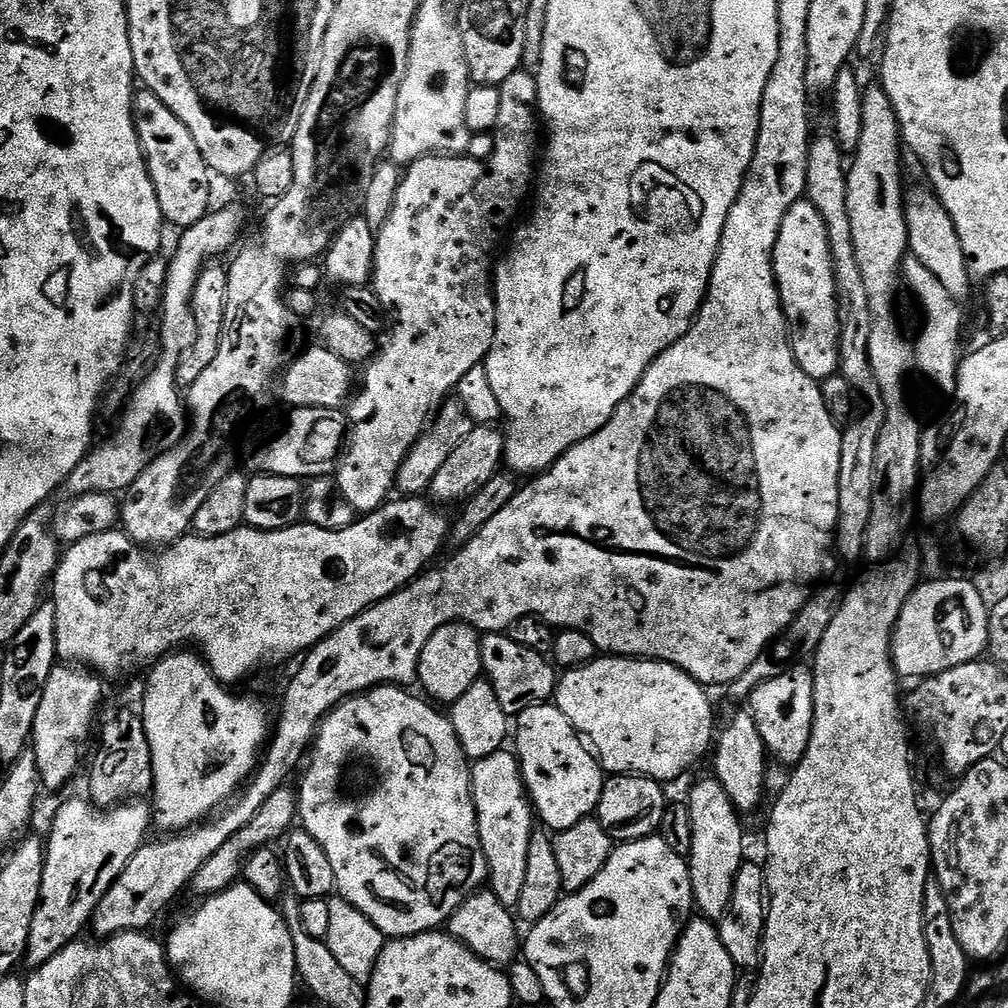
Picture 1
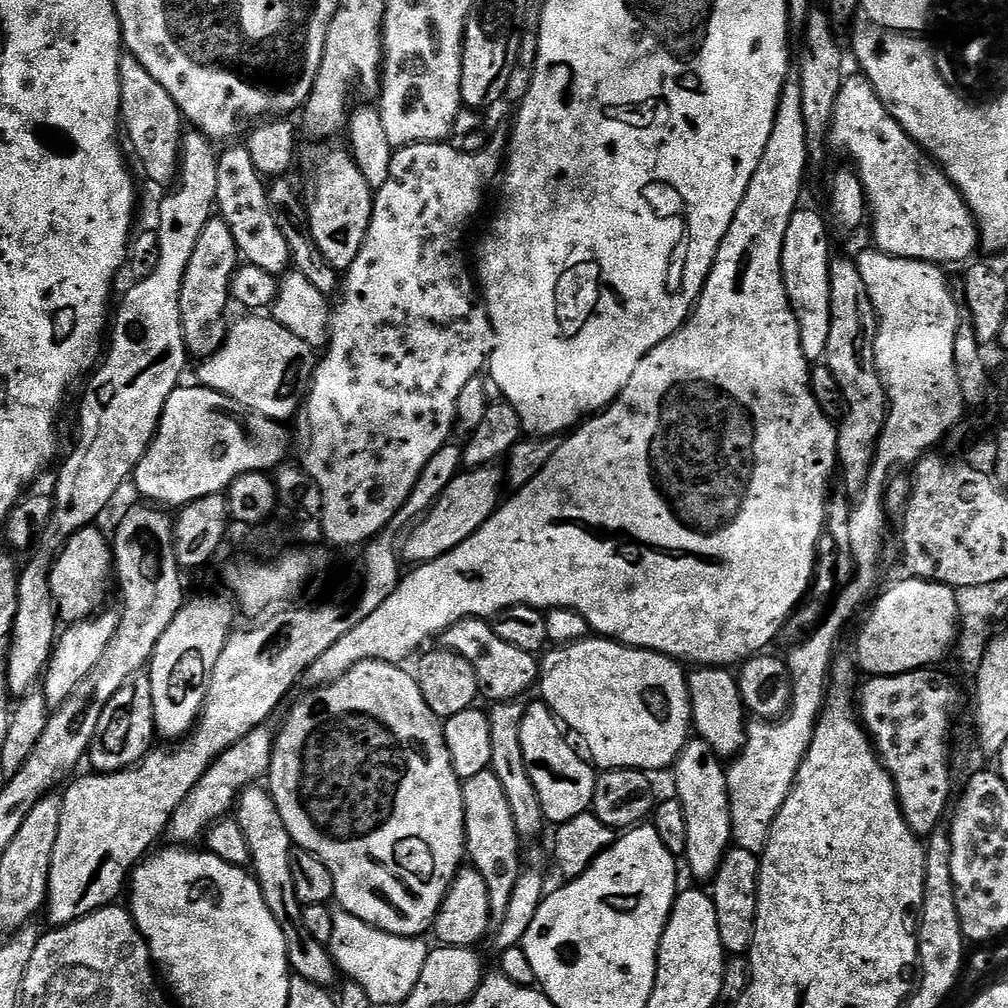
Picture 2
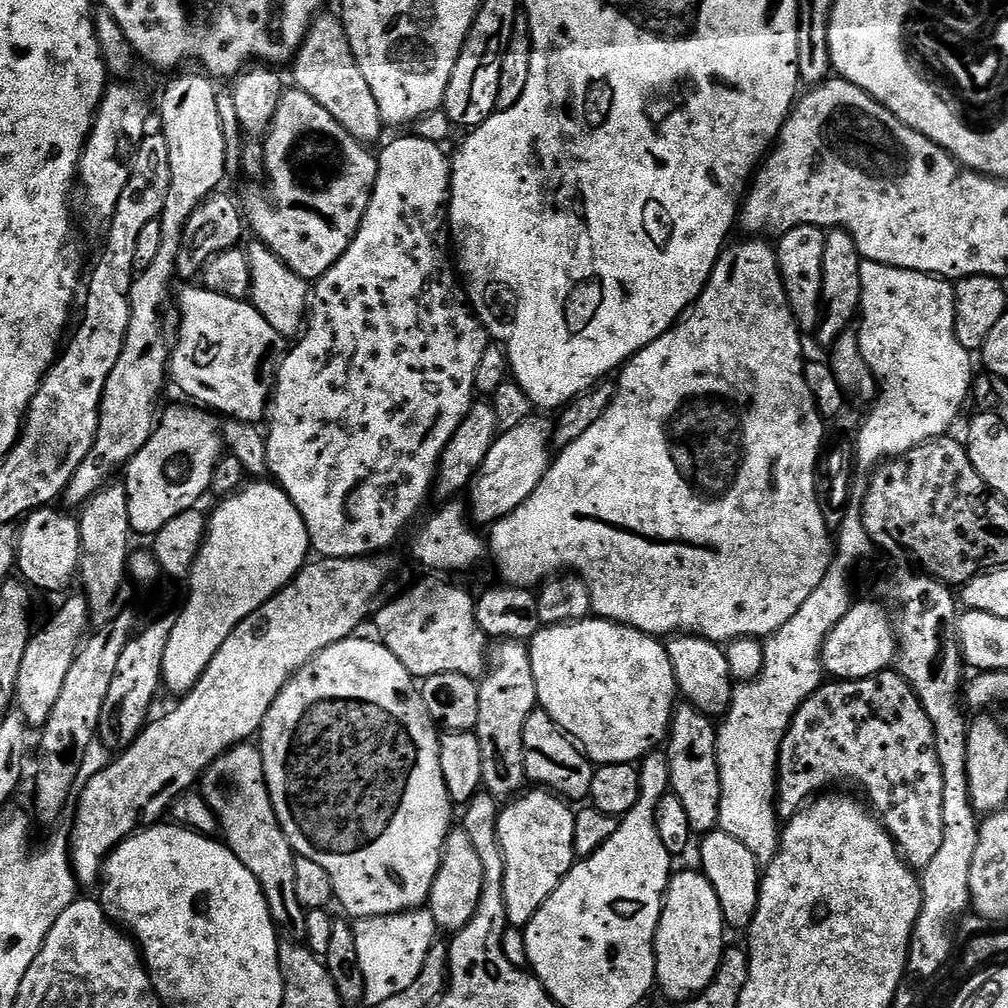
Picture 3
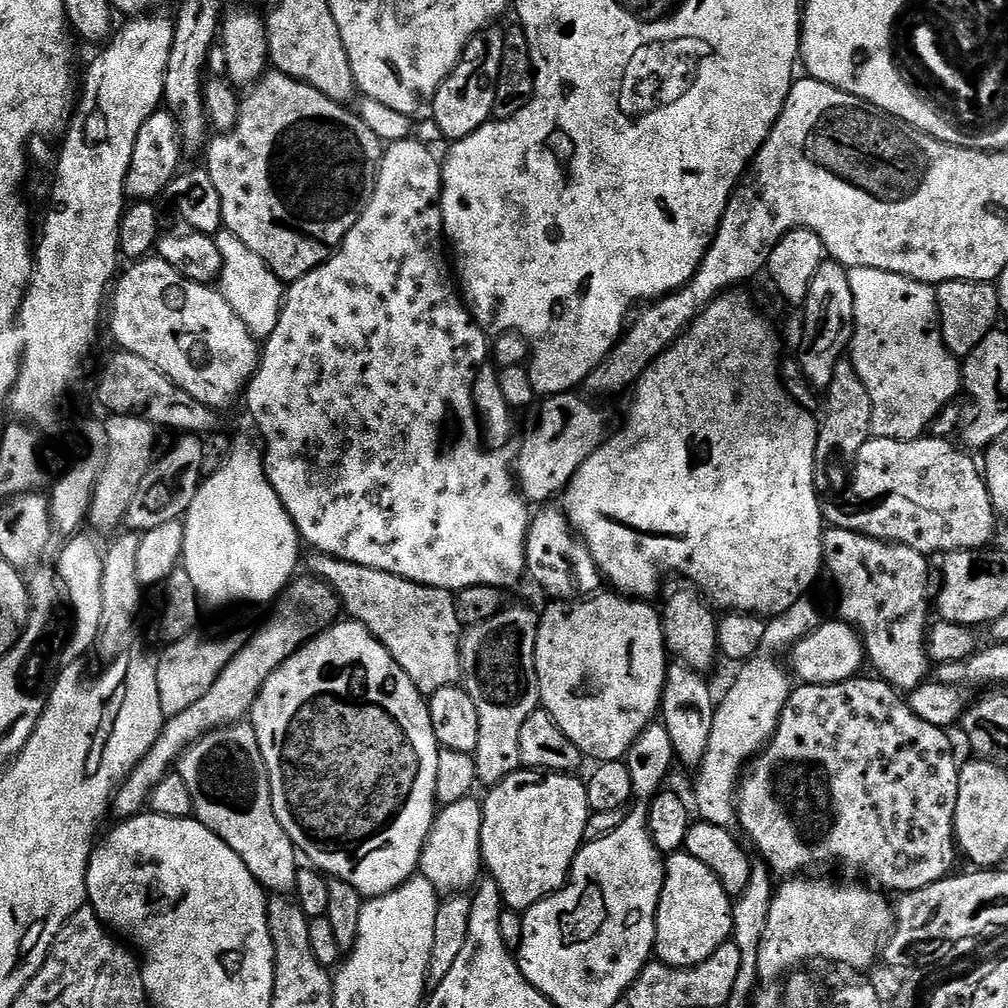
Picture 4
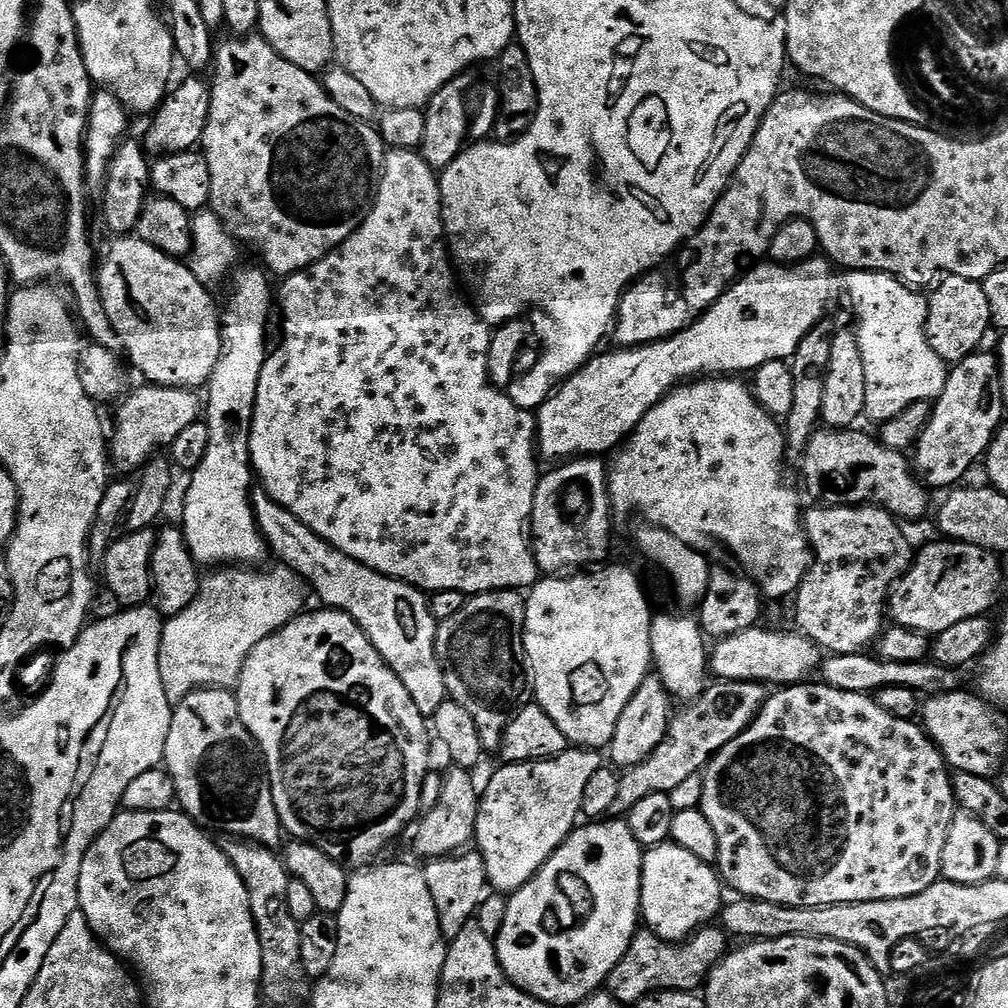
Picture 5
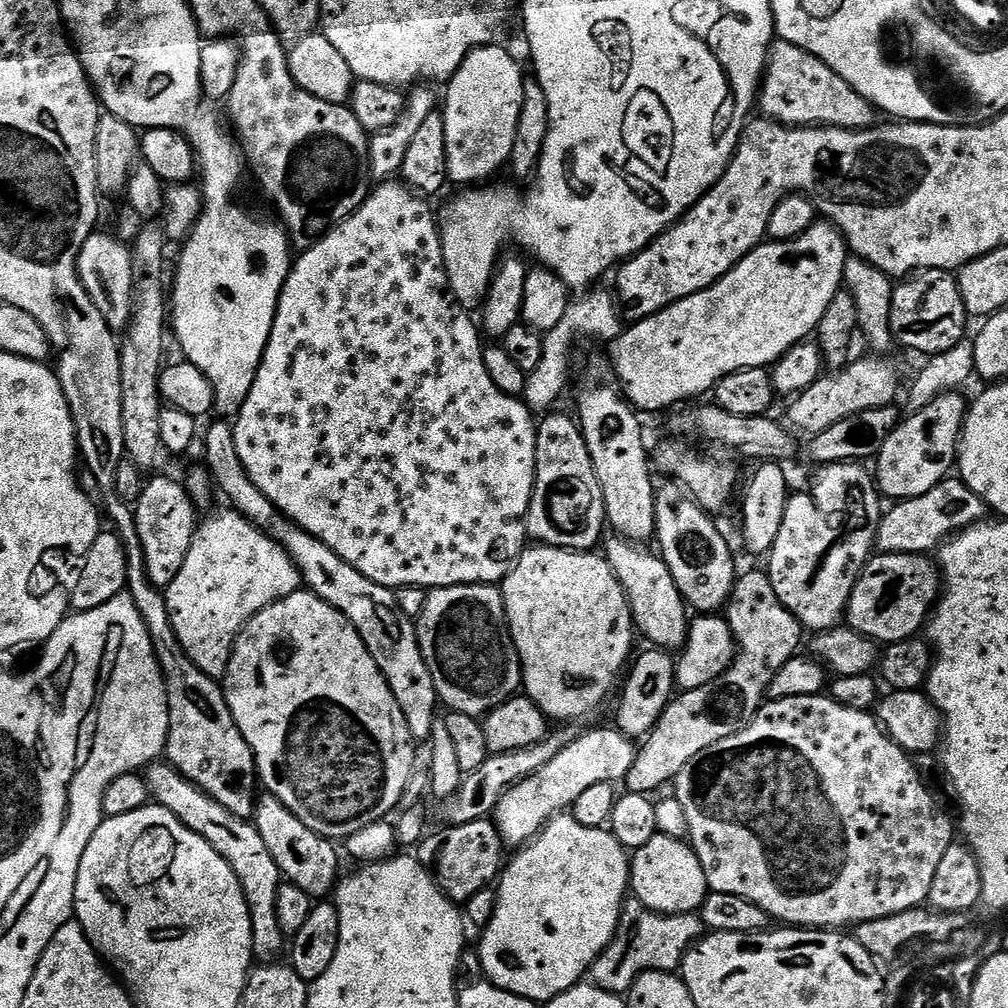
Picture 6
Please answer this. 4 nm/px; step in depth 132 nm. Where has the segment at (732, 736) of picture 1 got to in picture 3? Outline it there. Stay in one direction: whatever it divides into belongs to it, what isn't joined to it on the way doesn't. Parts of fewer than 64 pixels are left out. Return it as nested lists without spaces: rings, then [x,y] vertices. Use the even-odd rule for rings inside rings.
[[[677,634],[671,637],[666,647],[679,695],[700,712],[713,718],[723,718],[732,701],[734,687],[727,651],[704,636],[691,634]]]

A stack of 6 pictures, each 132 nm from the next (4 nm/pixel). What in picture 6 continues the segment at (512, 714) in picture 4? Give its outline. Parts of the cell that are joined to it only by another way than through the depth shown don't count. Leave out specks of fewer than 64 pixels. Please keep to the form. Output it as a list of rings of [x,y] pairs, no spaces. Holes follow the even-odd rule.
[[[455,584],[428,592],[422,614],[415,617],[416,637],[422,658],[434,678],[436,695],[445,709],[483,718],[517,695],[522,688],[520,655],[514,646],[504,605],[504,593],[495,584]]]

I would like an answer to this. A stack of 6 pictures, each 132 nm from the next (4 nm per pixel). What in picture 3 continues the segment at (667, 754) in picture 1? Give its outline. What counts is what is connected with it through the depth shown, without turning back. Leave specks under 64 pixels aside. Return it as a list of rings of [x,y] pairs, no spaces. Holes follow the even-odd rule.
[[[589,618],[573,624],[549,624],[541,627],[540,631],[530,641],[528,649],[534,670],[534,686],[539,707],[565,732],[579,747],[593,765],[602,764],[636,764],[644,759],[649,752],[655,752],[668,739],[668,730],[672,727],[672,714],[678,704],[678,689],[674,670],[670,666],[667,647],[657,637],[648,636],[625,624],[615,624],[613,620]]]

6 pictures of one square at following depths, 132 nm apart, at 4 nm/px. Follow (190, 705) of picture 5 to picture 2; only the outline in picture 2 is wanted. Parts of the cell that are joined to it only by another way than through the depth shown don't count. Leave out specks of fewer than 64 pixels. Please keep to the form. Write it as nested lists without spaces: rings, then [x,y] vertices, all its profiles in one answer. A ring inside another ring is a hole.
[[[251,786],[244,789],[234,805],[234,818],[242,834],[246,834],[246,846],[250,846],[252,859],[250,868],[260,883],[262,898],[266,898],[266,906],[270,906],[270,914],[274,914],[274,922],[282,926],[289,969],[295,975],[306,978],[306,982],[314,982],[318,986],[331,989],[337,983],[336,962],[332,959],[331,951],[325,945],[319,944],[306,931],[306,925],[302,922],[304,905],[298,902],[294,877],[290,875],[290,854],[294,845],[286,830],[286,822],[282,822],[282,814],[278,814],[278,806],[272,800],[272,794],[267,787]]]

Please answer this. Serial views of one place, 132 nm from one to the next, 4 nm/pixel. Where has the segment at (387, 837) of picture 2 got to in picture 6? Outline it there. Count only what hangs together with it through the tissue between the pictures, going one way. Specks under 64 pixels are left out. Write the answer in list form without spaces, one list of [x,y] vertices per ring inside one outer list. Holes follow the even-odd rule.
[[[301,590],[254,614],[254,618],[250,618],[250,622],[239,632],[232,646],[232,657],[228,663],[228,671],[222,677],[222,687],[226,702],[234,714],[234,722],[238,730],[242,730],[242,738],[246,738],[250,750],[256,755],[256,771],[263,791],[269,796],[278,798],[278,802],[282,802],[282,806],[286,806],[286,810],[290,810],[294,818],[300,819],[305,826],[310,826],[314,834],[322,834],[333,842],[344,842],[350,834],[362,830],[362,826],[368,826],[379,820],[388,820],[400,808],[400,800],[417,767],[418,744],[410,734],[410,726],[406,726],[406,714],[402,714],[398,698],[394,698],[382,670],[378,670],[378,662],[374,662],[358,630],[337,608],[330,606],[313,592]]]

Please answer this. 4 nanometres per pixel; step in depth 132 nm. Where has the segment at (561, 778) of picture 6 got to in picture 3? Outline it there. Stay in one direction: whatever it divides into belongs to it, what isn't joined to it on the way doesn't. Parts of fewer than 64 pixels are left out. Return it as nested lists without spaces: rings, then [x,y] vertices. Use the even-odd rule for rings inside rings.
[[[547,790],[525,791],[515,800],[505,803],[498,818],[498,846],[502,846],[502,858],[506,862],[504,897],[506,898],[506,918],[509,925],[521,930],[538,914],[540,907],[554,894],[564,875],[572,869],[578,857],[574,850],[574,818],[576,812],[569,801]]]

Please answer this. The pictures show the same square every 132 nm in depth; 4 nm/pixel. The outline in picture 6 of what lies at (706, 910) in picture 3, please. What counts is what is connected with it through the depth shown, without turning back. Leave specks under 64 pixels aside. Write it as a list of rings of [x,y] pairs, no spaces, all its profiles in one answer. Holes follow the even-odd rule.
[[[657,834],[654,838],[650,838],[650,842],[646,842],[646,846],[635,849],[630,860],[630,892],[650,910],[662,914],[694,912],[702,907],[709,891],[706,874],[702,870],[702,862],[698,862],[696,851],[692,849],[691,843]]]

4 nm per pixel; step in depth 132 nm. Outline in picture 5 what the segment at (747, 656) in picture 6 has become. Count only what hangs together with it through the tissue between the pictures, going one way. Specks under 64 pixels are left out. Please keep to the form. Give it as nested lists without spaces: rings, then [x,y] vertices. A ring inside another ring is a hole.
[[[726,680],[712,682],[696,700],[689,700],[684,708],[668,721],[664,741],[646,758],[646,762],[631,765],[618,782],[618,798],[610,806],[608,816],[624,818],[636,803],[650,794],[671,794],[682,782],[693,779],[715,756],[722,746],[734,742],[756,719],[766,699],[766,688],[755,680]]]

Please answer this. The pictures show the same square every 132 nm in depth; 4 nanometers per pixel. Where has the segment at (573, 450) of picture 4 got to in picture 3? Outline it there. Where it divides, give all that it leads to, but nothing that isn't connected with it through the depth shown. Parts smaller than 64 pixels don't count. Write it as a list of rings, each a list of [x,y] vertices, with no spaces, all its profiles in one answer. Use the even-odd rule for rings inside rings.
[[[533,414],[526,418],[526,422],[514,426],[514,430],[500,432],[490,446],[486,462],[482,462],[480,473],[472,479],[466,493],[471,519],[477,525],[491,526],[497,520],[506,518],[506,514],[518,510],[518,506],[522,506],[522,502],[526,502],[526,498],[530,498],[530,494],[538,490],[538,482],[542,482],[542,478],[548,473],[548,452],[550,453],[554,431],[553,421],[548,421],[544,416],[547,415]]]

